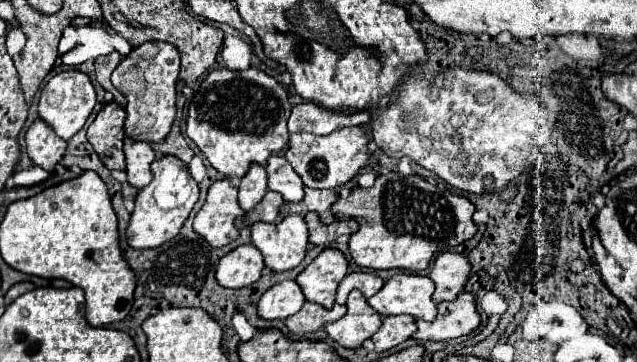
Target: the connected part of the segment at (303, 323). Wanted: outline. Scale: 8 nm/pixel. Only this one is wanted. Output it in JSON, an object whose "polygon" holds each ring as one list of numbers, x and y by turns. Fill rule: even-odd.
{"polygon":[[305,302,297,314,293,314,291,318,285,320,285,324,291,334,309,334,309,332,321,330,327,322,339,320,341,316,345,316,345,312,347,312,347,306,335,304,331,310,327,310,319,304]]}

